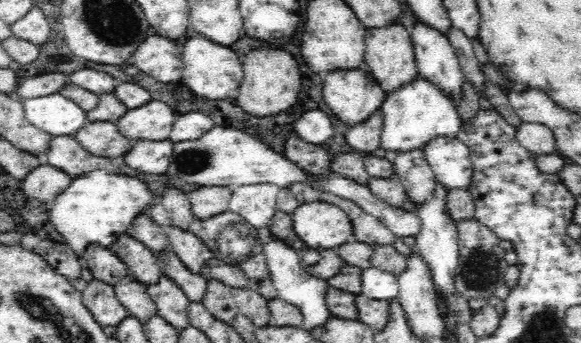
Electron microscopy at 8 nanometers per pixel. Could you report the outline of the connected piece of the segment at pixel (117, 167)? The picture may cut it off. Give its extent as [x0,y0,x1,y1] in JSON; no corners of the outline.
[43,135,133,177]

